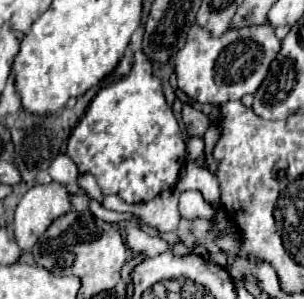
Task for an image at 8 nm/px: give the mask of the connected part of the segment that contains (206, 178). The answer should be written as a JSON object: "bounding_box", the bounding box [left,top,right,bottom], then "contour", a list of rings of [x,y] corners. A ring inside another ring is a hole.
{"bounding_box":[177,162,219,206],"contour":[[[189,162],[183,172],[181,178],[177,182],[177,190],[199,190],[203,194],[203,198],[215,206],[215,200],[219,198],[219,182],[215,178],[215,174],[211,174],[207,168],[201,168],[197,162]]]}

